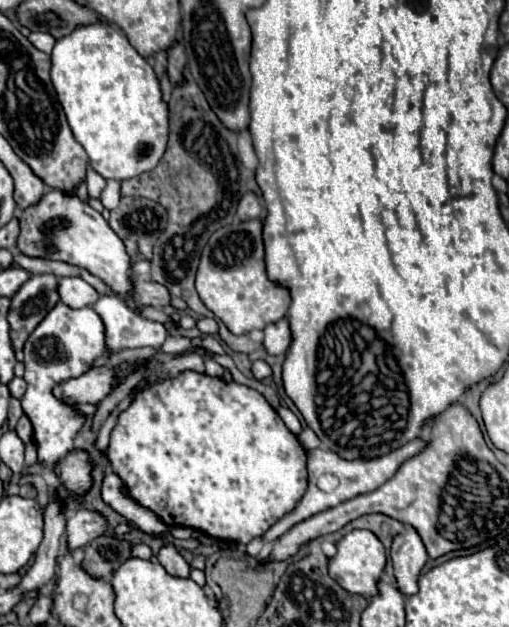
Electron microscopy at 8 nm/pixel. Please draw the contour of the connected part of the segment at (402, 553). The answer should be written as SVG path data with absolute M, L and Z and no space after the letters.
M405 527L405 533L393 539L391 559L393 559L397 589L407 597L415 595L415 591L419 591L417 581L419 581L421 569L429 561L429 555L425 551L425 545L419 533L413 527Z

